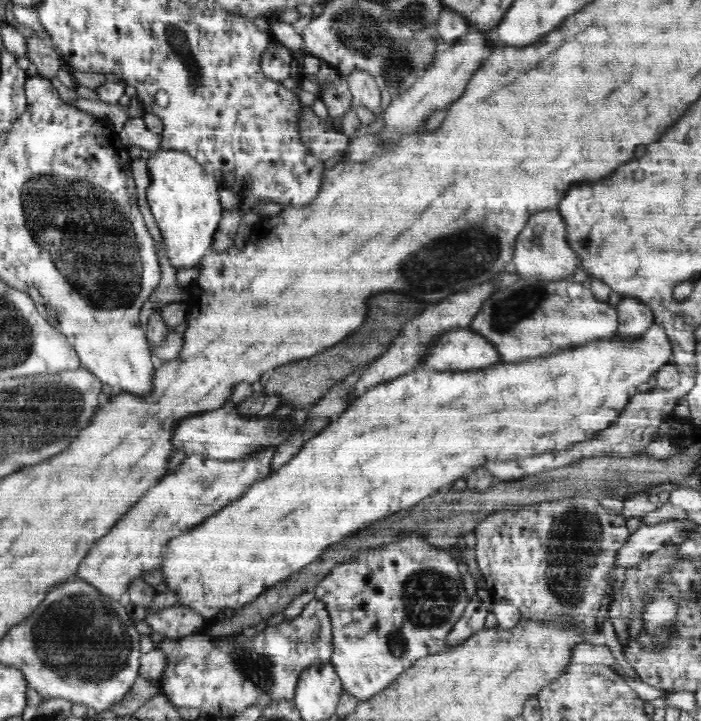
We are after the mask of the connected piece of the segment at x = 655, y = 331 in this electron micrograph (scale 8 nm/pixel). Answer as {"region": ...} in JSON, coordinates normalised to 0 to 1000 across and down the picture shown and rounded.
{"region":[[[936,447],[927,451],[917,466],[907,467],[906,473],[893,473],[893,470],[886,469],[884,463],[879,463],[873,470],[822,479],[793,487],[787,494],[779,494],[779,497],[752,499],[753,502],[742,502],[742,505],[716,502],[716,508],[702,506],[699,510],[669,515],[622,515],[615,510],[596,509],[582,519],[562,524],[562,527],[526,537],[519,546],[514,546],[499,559],[488,574],[481,576],[469,591],[462,592],[454,603],[429,619],[429,624],[414,641],[389,653],[379,663],[362,669],[345,691],[325,699],[325,702],[308,710],[305,716],[294,718],[288,727],[282,727],[274,735],[264,736],[262,741],[245,746],[240,752],[240,757],[235,759],[240,760],[234,766],[237,774],[231,774],[230,779],[231,809],[251,822],[254,838],[280,846],[298,863],[315,859],[322,843],[338,846],[350,842],[394,809],[414,802],[425,792],[432,791],[439,782],[451,779],[471,756],[476,756],[499,741],[514,736],[528,724],[534,725],[559,713],[569,713],[572,707],[595,702],[609,689],[615,689],[629,680],[641,678],[650,666],[663,663],[666,657],[680,649],[688,649],[693,645],[693,641],[733,638],[733,635],[748,637],[748,632],[759,634],[790,624],[812,624],[819,616],[846,610],[859,596],[870,594],[874,587],[879,587],[879,580],[887,574],[899,549],[904,549],[910,544],[907,538],[913,533],[919,533],[944,508],[959,506],[961,502],[960,483],[953,465]]]}

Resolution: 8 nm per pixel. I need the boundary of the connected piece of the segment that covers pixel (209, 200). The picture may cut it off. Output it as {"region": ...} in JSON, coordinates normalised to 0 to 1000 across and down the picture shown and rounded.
{"region":[[[255,208],[210,214],[210,240],[214,254],[208,275],[238,345],[237,358],[250,377],[277,372],[301,347],[304,325],[318,294],[312,275],[317,262],[278,219]]]}

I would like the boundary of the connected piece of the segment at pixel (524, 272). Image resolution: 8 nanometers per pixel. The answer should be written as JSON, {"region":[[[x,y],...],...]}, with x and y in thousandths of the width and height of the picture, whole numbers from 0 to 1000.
{"region":[[[795,291],[773,293],[760,297],[746,320],[736,329],[730,366],[742,387],[765,384],[767,387],[799,388],[815,386],[826,370],[819,348],[806,336],[805,302]]]}

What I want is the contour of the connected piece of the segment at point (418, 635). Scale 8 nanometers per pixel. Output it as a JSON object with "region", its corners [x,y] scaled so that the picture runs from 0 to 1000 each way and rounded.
{"region":[[[591,738],[571,739],[559,752],[542,756],[535,761],[516,764],[511,770],[511,774],[505,774],[502,779],[491,779],[491,782],[485,782],[485,785],[479,785],[476,791],[471,791],[466,799],[462,800],[445,820],[449,831],[462,836],[472,857],[475,906],[469,917],[478,924],[478,931],[486,943],[489,957],[492,957],[495,963],[506,965],[512,974],[521,974],[535,963],[539,963],[544,957],[548,957],[551,951],[556,951],[576,929],[591,922],[596,914],[633,903],[639,878],[643,877],[646,865],[659,854],[669,832],[669,827],[662,817],[659,800],[653,793],[653,781],[645,774],[642,767],[628,759],[613,756],[613,753],[605,748],[605,742]]]}

